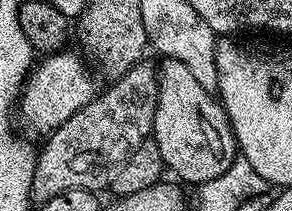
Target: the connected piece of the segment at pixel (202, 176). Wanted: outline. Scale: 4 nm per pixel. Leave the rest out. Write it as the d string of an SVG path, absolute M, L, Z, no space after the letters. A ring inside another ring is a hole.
M162 59L160 63L157 68L159 98L151 138L159 146L166 169L170 173L173 171L178 181L186 180L190 186L211 182L211 178L219 178L219 174L223 174L223 170L227 170L227 166L231 166L231 162L239 156L229 116L218 97L203 90L183 62Z

